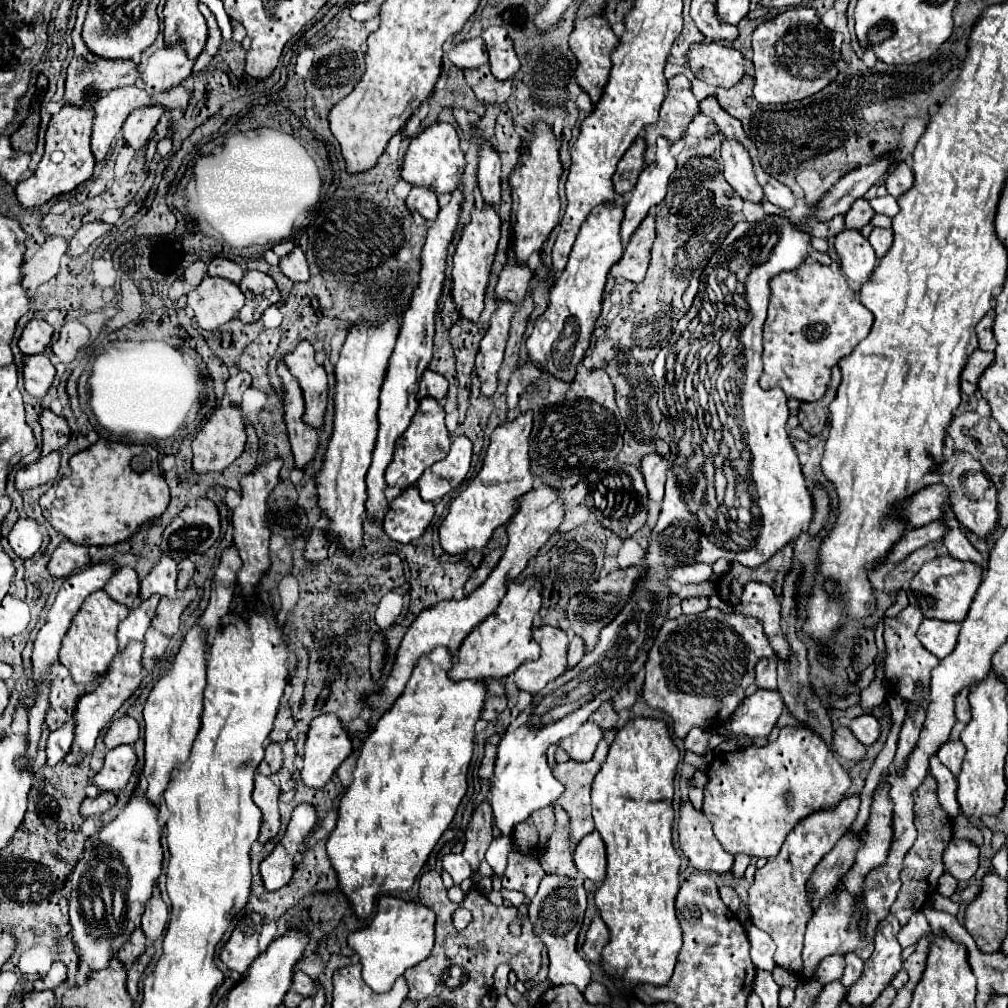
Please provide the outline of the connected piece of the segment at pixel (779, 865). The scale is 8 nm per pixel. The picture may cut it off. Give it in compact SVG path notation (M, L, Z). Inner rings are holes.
M849 796L849 798L843 798L833 810L821 810L807 816L807 820L801 820L787 836L781 852L775 858L771 858L761 870L755 872L755 884L749 888L749 916L753 924L759 930L767 932L775 942L777 946L773 956L775 964L795 972L803 968L803 962L801 962L803 934L811 918L805 882L809 880L819 860L837 844L837 840L843 834L849 832L859 806L861 806L861 798Z

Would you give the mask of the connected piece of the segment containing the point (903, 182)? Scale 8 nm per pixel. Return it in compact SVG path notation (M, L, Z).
M897 162L895 170L889 172L885 186L887 186L887 192L891 196L895 196L895 198L903 196L903 192L913 188L913 172L911 172L911 168L905 162Z

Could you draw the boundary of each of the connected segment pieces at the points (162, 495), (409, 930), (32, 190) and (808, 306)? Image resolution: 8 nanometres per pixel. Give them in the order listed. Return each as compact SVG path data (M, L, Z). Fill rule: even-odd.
M99 438L93 446L77 452L71 460L71 476L53 484L39 500L47 522L73 544L107 546L129 540L141 526L163 516L169 506L169 486L159 470L159 450L155 446L137 446L109 442ZM139 454L151 454L151 468L135 472L131 460Z
M381 896L377 914L369 926L349 934L349 946L361 956L363 980L375 992L387 992L393 982L411 966L419 964L431 954L435 944L435 912L431 908L405 902L395 896Z
M87 90L87 102L81 108L73 108L65 104L59 114L55 114L49 122L47 134L45 134L45 154L39 162L37 170L17 184L17 200L23 206L41 206L47 200L75 190L81 182L85 182L93 174L95 156L91 152L91 128L95 118L95 100L99 100L97 90Z
M811 262L803 264L795 272L781 272L771 280L771 302L769 314L763 328L763 376L761 388L771 390L779 386L787 398L797 398L801 402L815 402L823 398L827 384L831 380L831 368L839 364L839 360L853 352L853 348L871 332L875 316L863 308L857 294L849 288L847 278L829 266Z

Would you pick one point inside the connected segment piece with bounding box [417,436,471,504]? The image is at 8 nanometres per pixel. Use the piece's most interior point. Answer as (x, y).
(446, 476)

